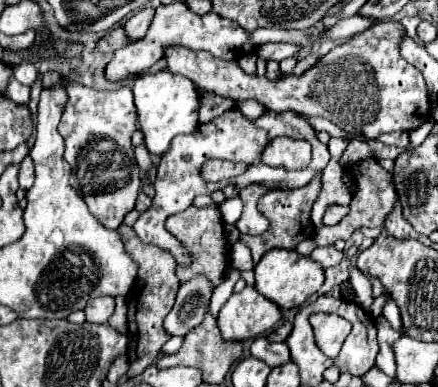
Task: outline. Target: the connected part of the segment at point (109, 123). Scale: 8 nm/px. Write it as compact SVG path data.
M67 80L67 106L59 124L65 140L65 160L71 164L71 186L85 200L91 214L107 228L115 230L125 214L133 210L141 190L139 166L133 156L131 136L137 130L137 110L129 86L113 92L97 92Z

